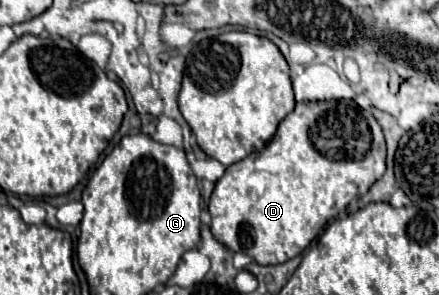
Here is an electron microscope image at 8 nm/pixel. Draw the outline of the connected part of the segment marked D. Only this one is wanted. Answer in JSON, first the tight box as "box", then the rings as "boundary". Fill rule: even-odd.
{"box":[208,100,386,266],"boundary":[[[350,100],[298,102],[296,108],[294,108],[294,112],[290,112],[290,114],[280,122],[274,138],[266,144],[266,148],[264,148],[258,156],[256,156],[256,154],[248,154],[244,160],[228,166],[226,172],[224,172],[224,176],[216,182],[216,186],[214,186],[214,190],[212,190],[212,196],[210,196],[210,204],[208,204],[208,210],[210,210],[210,214],[212,214],[212,234],[214,234],[214,238],[216,238],[218,242],[222,242],[226,248],[230,248],[232,252],[242,252],[242,254],[250,256],[256,264],[262,264],[262,266],[266,266],[266,264],[282,264],[282,262],[286,262],[286,260],[302,254],[302,252],[310,246],[310,242],[320,234],[320,230],[326,226],[326,222],[332,220],[332,218],[336,218],[340,212],[344,212],[346,206],[348,206],[356,196],[366,194],[368,188],[370,188],[376,180],[382,178],[384,170],[386,170],[386,144],[384,144],[384,134],[382,134],[382,128],[378,126],[376,118],[374,118],[370,112],[358,108],[358,106],[356,106],[354,102],[350,102]],[[366,136],[370,136],[370,146],[366,146],[366,150],[364,150],[362,156],[358,154],[360,148],[344,148],[344,146],[348,146],[346,142],[352,142],[352,146],[356,146],[356,144],[360,144],[360,140],[362,140],[362,142],[366,144]],[[336,142],[342,142],[342,144],[340,144],[340,146],[342,146],[340,150],[336,148]]]}

